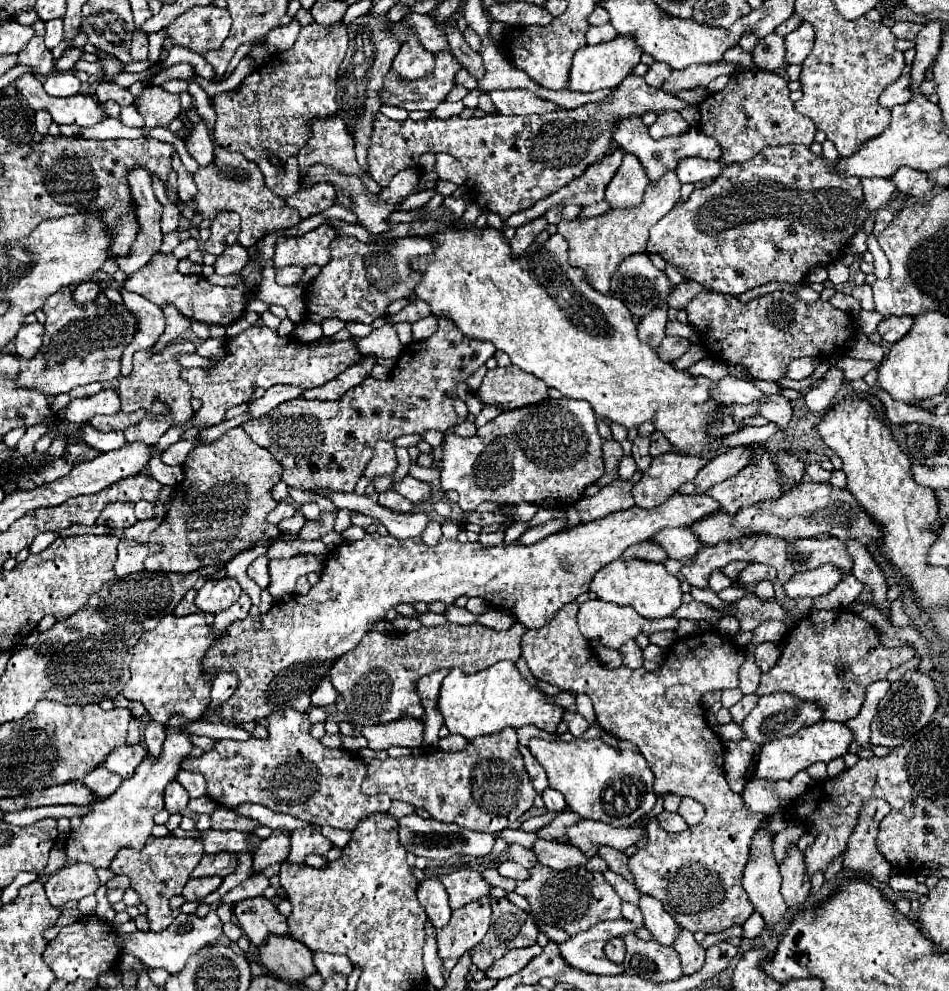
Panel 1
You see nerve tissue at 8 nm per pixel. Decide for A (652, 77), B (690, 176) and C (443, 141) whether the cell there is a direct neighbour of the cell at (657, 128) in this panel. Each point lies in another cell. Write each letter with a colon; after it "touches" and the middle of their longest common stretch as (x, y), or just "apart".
A: apart
B: apart
C: touches (668, 109)

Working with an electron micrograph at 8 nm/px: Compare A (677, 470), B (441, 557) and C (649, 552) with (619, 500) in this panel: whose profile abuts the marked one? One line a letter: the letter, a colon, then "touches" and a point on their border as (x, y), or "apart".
A: touches (632, 495)
B: touches (607, 514)
C: apart

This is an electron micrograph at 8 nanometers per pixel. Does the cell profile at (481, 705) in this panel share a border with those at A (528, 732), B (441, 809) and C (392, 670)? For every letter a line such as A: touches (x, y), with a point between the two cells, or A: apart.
A: touches (537, 727)
B: touches (493, 733)
C: touches (481, 670)

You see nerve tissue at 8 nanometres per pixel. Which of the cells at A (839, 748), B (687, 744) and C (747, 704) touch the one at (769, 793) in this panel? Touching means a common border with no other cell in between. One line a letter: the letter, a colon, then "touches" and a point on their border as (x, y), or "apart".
A: touches (780, 778)
B: touches (749, 808)
C: apart

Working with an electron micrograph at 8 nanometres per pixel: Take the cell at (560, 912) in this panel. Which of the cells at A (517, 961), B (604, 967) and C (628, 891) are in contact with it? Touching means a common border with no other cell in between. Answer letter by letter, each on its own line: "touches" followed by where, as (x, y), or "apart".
A: apart
B: touches (595, 924)
C: touches (612, 887)

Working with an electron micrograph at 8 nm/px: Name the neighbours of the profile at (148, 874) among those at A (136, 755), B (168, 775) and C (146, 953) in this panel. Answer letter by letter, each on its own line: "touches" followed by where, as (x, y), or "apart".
A: apart
B: touches (130, 848)
C: touches (162, 930)

